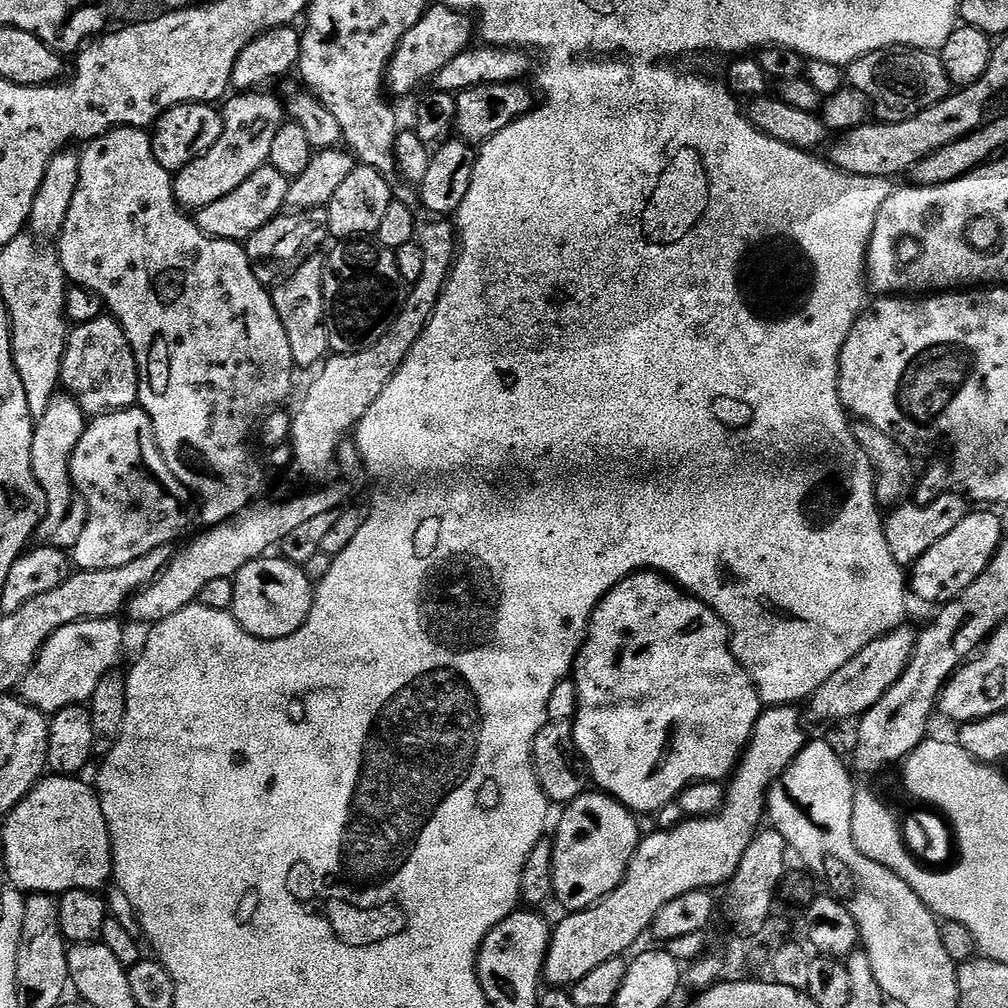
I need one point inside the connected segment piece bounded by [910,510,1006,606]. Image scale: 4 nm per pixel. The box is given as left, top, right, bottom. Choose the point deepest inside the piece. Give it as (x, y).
(940, 574)

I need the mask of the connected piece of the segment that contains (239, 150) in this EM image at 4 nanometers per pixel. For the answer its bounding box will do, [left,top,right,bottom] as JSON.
[174,90,286,214]

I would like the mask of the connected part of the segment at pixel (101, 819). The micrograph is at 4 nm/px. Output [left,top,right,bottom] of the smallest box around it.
[3,775,113,897]

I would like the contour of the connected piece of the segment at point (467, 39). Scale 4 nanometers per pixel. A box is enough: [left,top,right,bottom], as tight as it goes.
[386,2,474,95]

